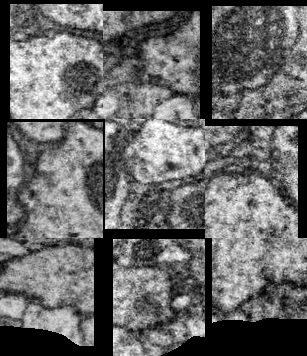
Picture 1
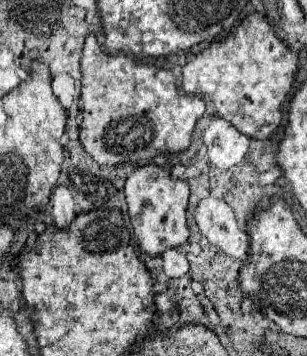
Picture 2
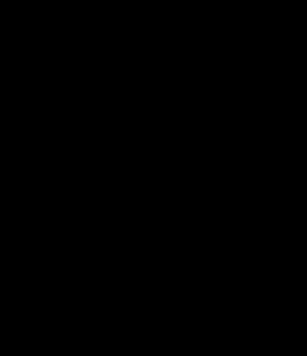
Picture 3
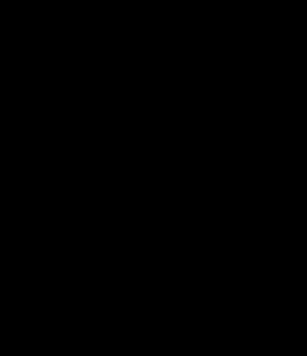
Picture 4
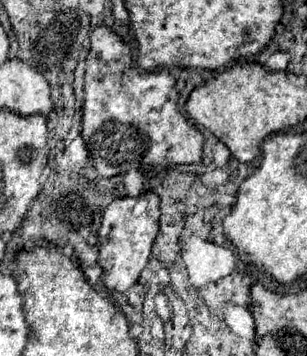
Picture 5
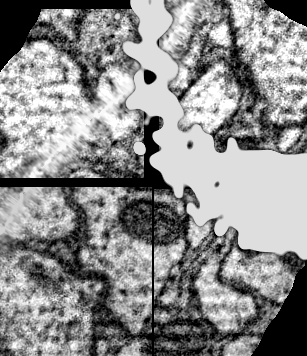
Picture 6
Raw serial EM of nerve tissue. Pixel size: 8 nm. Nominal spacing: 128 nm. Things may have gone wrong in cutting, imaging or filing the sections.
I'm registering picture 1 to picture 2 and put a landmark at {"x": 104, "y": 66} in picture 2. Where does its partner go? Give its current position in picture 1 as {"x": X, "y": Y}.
{"x": 37, "y": 219}

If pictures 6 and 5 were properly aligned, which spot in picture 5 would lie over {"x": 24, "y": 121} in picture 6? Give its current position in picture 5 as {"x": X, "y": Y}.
{"x": 271, "y": 201}

